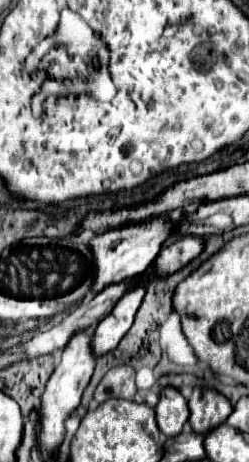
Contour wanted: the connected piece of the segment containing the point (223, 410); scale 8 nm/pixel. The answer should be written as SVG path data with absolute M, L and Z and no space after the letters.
M193 388L193 394L189 398L189 424L197 434L209 434L209 430L221 426L233 406L229 404L229 400L215 392L215 390L201 390L201 388Z

